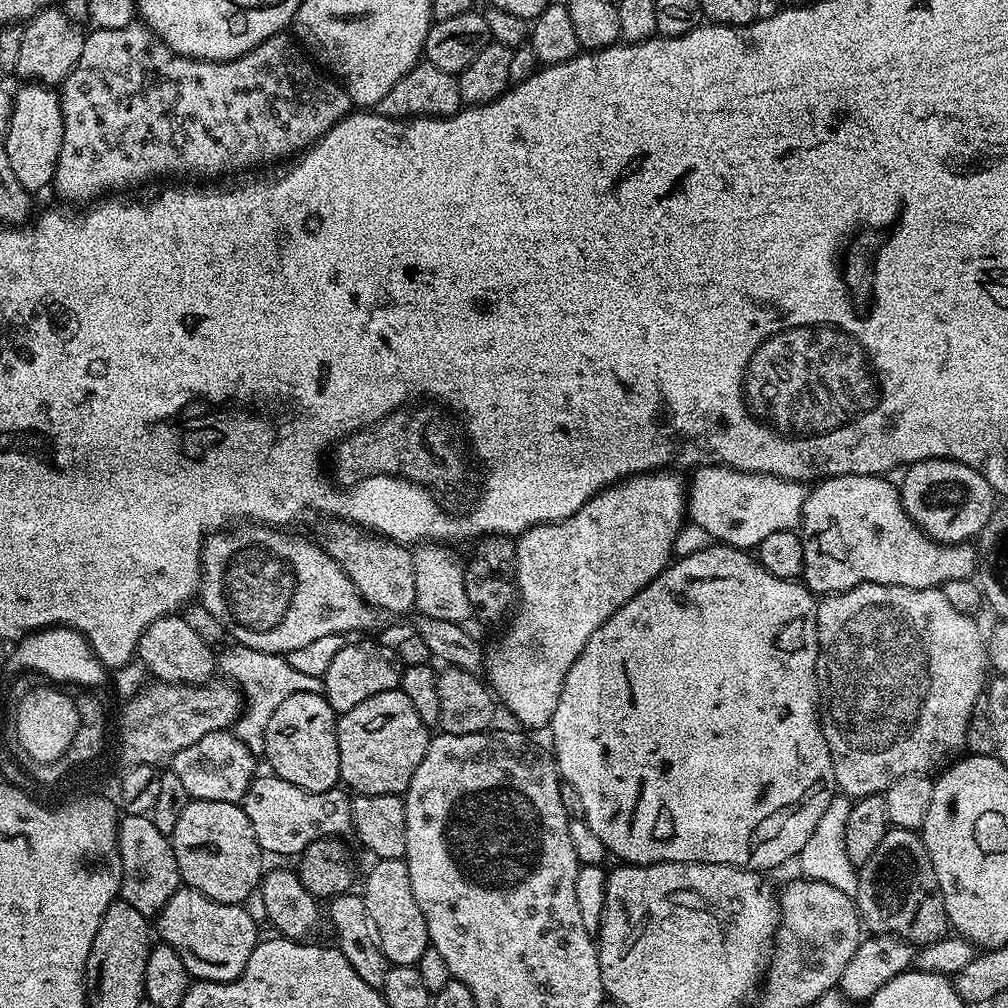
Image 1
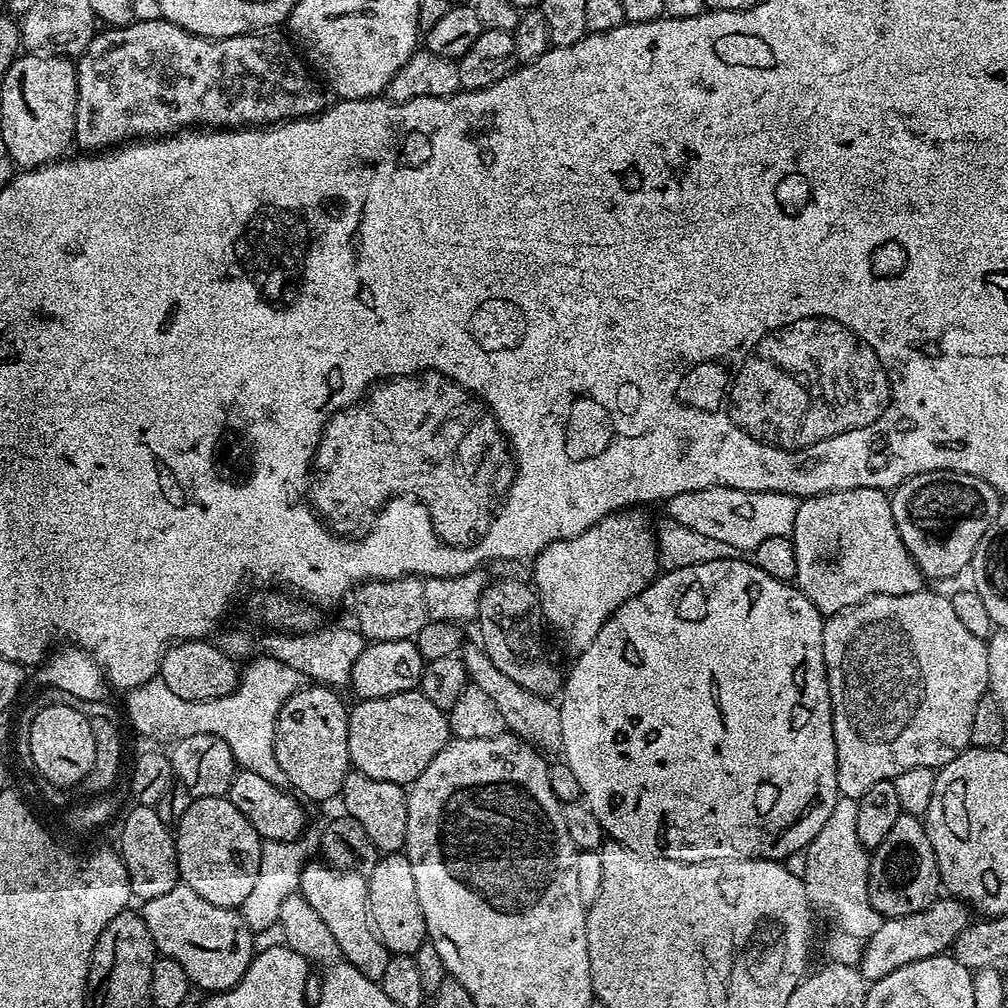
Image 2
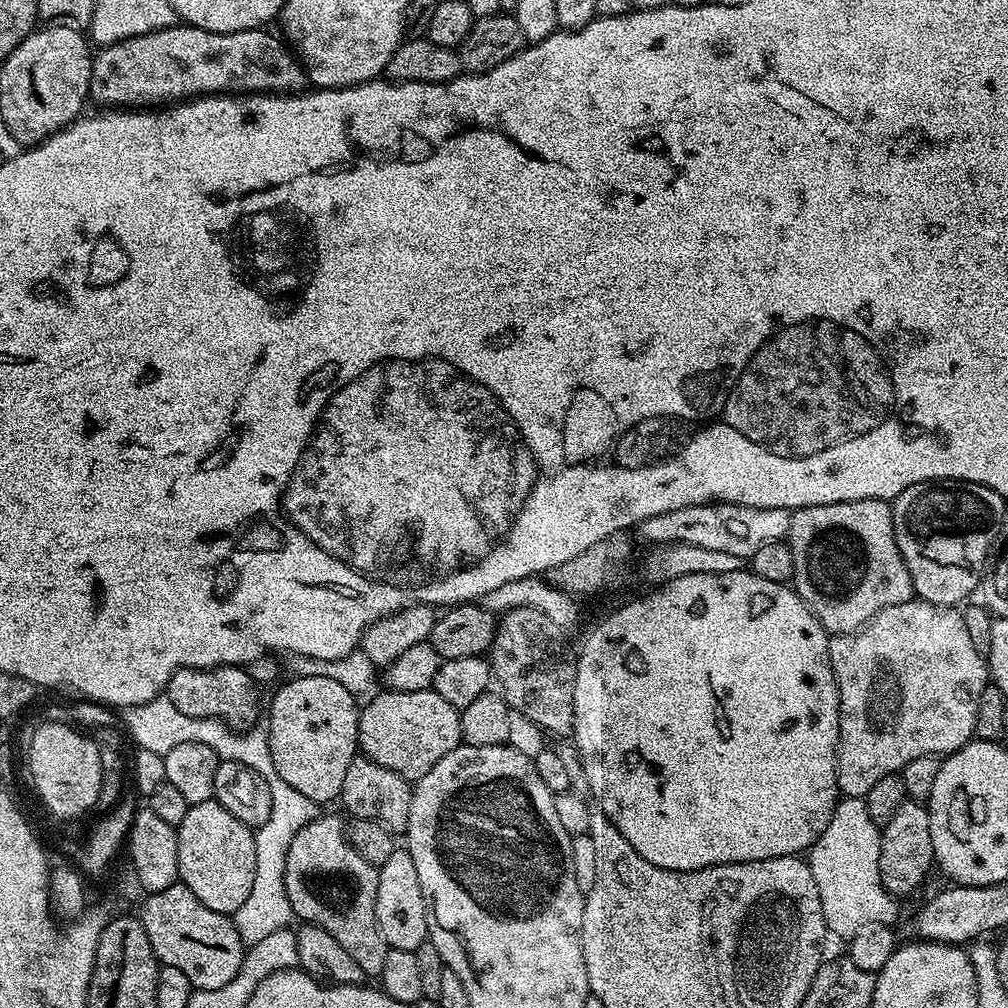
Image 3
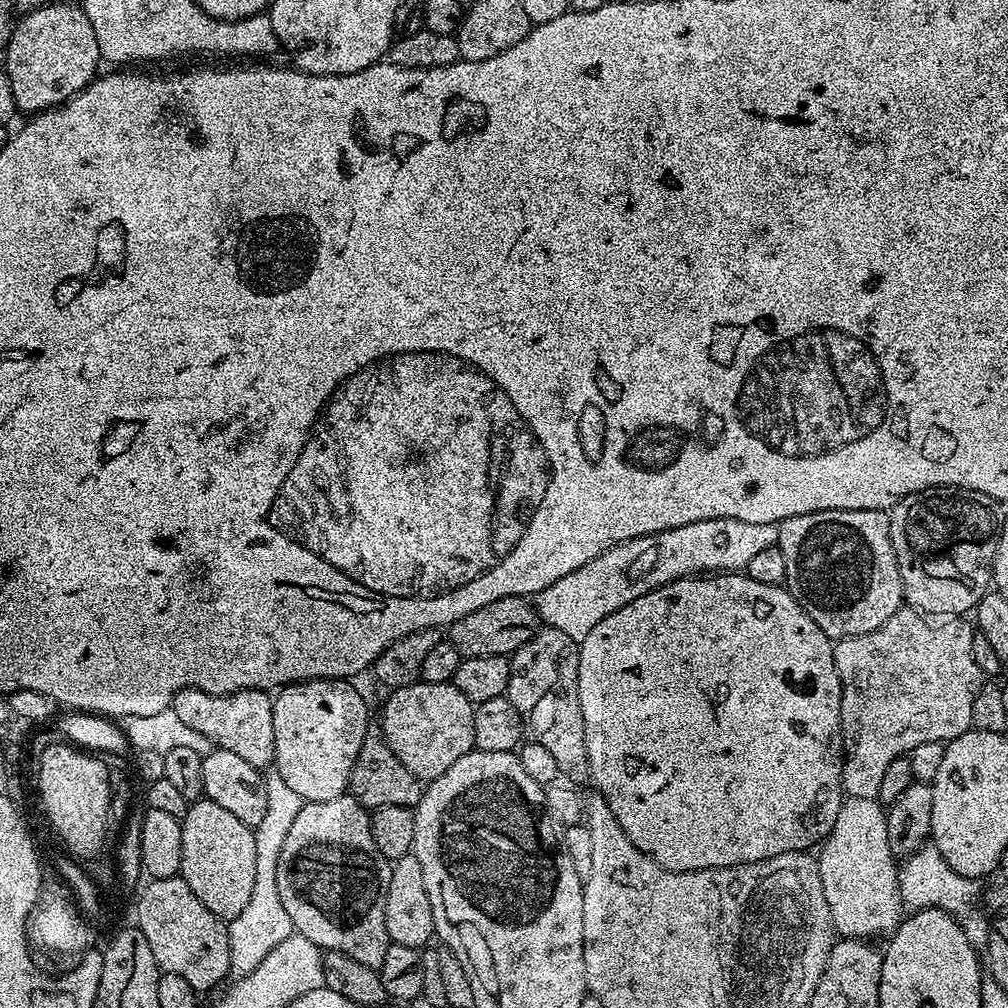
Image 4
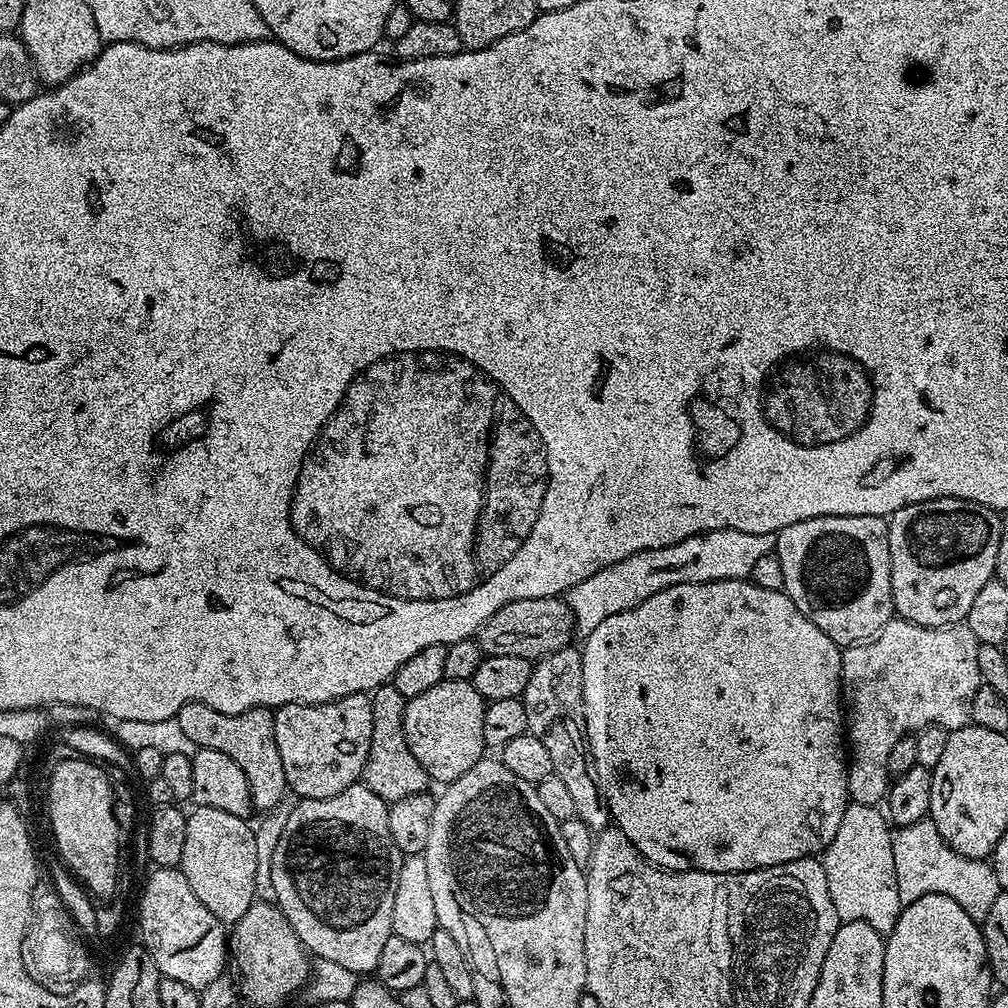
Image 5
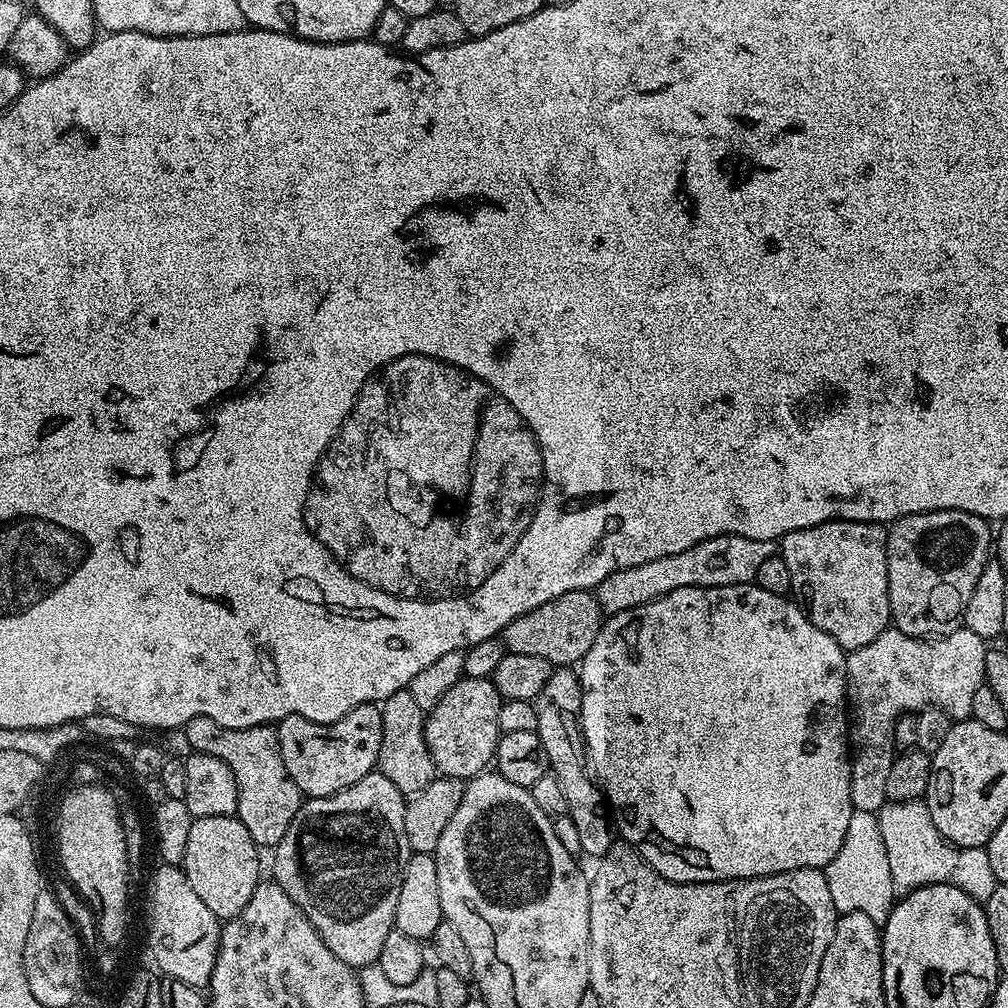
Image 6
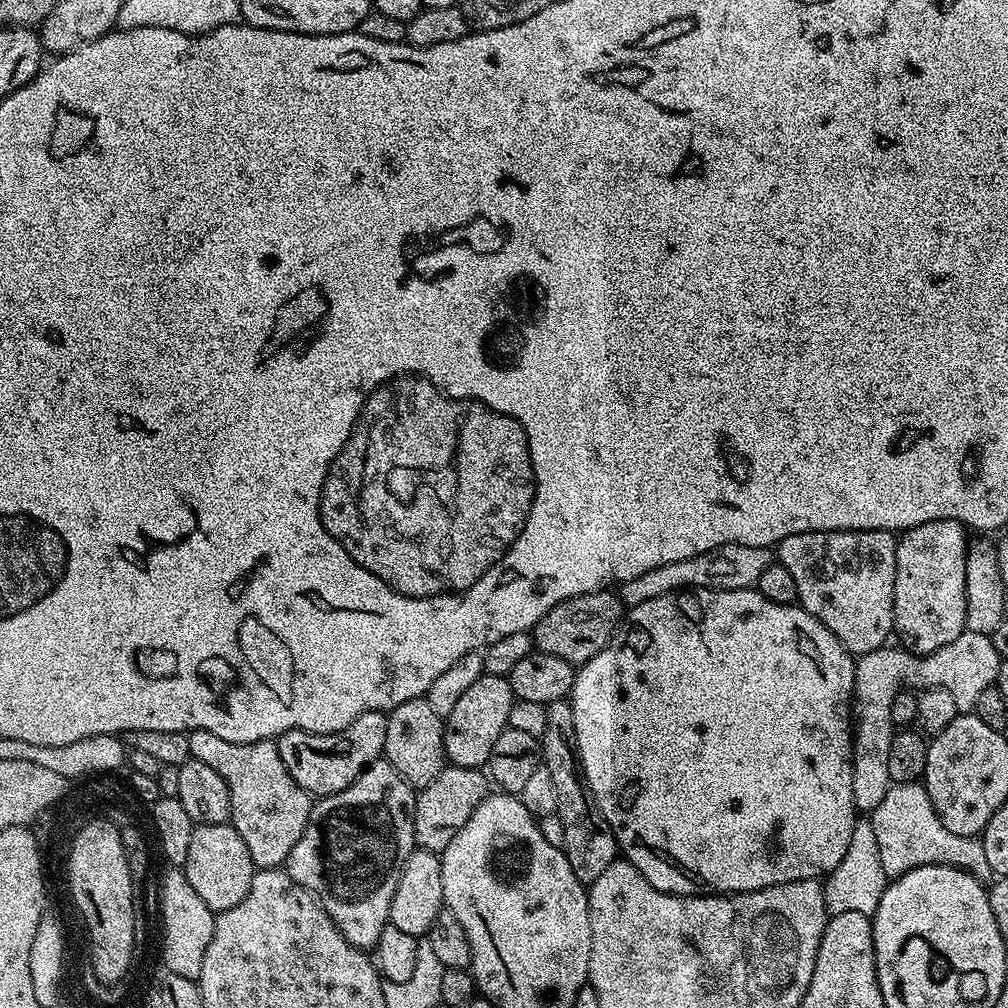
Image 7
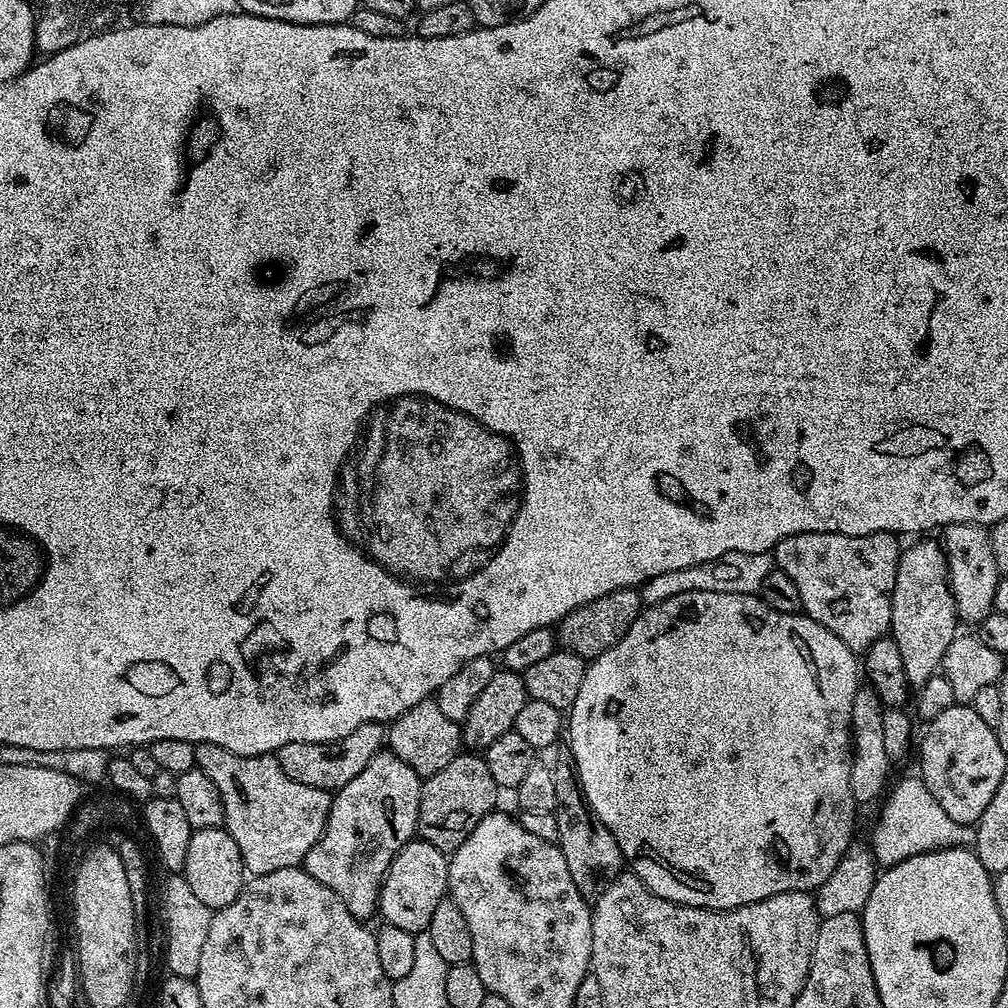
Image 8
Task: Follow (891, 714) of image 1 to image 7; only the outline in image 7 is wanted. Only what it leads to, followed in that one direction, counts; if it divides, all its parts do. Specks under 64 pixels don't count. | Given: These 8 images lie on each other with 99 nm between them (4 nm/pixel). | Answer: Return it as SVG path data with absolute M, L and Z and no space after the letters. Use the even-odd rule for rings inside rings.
M965 630L954 642L946 642L938 650L925 656L917 656L903 647L885 646L867 652L855 661L854 686L852 687L852 789L856 811L870 814L886 798L892 784L886 758L890 754L890 742L894 735L894 725L890 718L890 702L894 694L905 686L912 690L941 688L950 690L954 697L957 713L968 714L978 702L982 690L993 687L998 674L1001 658L994 650L991 636L974 634Z

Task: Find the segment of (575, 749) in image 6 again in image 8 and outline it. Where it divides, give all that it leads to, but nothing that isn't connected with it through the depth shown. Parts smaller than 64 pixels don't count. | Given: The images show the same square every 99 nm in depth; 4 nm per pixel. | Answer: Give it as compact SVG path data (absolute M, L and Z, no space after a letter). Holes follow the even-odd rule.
M571 763L555 765L554 790L558 790L556 817L558 818L558 838L556 844L562 850L562 858L566 858L566 867L570 869L570 878L574 878L574 886L578 886L585 898L595 898L611 886L612 881L621 875L625 858L620 852L618 842L610 830L600 821L580 790L580 781L575 767Z

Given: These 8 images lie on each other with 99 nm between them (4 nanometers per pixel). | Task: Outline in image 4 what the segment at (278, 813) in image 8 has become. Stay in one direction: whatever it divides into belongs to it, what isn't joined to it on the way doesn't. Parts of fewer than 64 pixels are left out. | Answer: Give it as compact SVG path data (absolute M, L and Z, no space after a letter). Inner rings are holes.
M183 688L174 694L171 710L190 730L206 734L213 746L238 754L250 766L267 769L275 761L273 697L262 688L247 688L225 696L210 694L197 688Z

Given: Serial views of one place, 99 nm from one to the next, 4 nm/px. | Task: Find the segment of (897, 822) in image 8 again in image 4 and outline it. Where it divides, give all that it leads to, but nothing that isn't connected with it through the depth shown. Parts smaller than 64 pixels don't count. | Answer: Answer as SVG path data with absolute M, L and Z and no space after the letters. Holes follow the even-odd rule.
M931 842L918 849L914 855L907 857L899 865L898 871L900 874L900 907L905 913L921 912L926 907L924 896L932 896L931 907L949 912L964 929L966 942L970 942L970 946L978 950L987 949L990 920L989 917L984 917L985 911L980 906L980 909L976 906L976 903L980 904L982 900L980 880L971 880L958 874L958 870L950 870L950 862L942 858L940 851Z

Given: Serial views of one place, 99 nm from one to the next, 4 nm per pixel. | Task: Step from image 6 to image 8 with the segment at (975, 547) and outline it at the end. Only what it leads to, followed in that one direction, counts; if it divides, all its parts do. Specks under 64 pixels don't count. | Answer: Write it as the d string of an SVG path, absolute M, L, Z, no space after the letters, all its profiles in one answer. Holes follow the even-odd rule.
M920 538L917 544L903 549L898 562L898 574L892 591L892 626L890 635L898 642L898 651L902 653L902 666L906 666L906 678L913 689L919 690L931 676L941 671L944 655L950 642L958 635L958 617L956 603L952 597L952 586L948 582L948 558L943 547L932 538Z

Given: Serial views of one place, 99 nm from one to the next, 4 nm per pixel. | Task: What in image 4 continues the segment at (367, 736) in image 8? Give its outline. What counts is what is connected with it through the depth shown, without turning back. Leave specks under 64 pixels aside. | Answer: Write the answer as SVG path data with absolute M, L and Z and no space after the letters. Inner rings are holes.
M305 680L293 682L275 693L272 709L274 710L274 770L309 804L314 802L330 802L330 798L338 798L349 791L348 783L354 770L354 762L358 758L358 750L362 750L362 742L366 738L370 721L368 721L368 704L364 696L355 688L355 683L343 680Z

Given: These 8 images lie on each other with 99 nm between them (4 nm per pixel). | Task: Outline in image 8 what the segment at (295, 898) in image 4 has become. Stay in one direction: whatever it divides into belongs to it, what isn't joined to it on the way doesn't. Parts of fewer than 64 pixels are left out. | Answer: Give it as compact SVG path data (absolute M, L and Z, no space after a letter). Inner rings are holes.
M382 750L377 756L370 758L370 762L366 762L366 770L362 770L362 774L350 778L346 786L335 789L324 832L306 854L302 867L311 876L318 878L322 886L334 890L334 894L342 898L346 910L350 910L350 914L354 914L359 920L368 922L372 915L377 915L384 875L388 873L388 867L398 853L417 835L421 783L422 777L410 770L410 766L402 762L402 758L395 756L391 750Z

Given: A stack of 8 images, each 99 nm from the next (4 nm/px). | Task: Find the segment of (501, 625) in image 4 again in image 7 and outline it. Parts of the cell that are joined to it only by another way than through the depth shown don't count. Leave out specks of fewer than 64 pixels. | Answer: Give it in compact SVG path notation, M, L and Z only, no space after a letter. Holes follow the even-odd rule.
M612 590L587 592L569 600L562 600L531 629L535 651L554 654L554 658L562 658L574 666L582 665L612 641L612 635L620 627L625 615L624 601Z

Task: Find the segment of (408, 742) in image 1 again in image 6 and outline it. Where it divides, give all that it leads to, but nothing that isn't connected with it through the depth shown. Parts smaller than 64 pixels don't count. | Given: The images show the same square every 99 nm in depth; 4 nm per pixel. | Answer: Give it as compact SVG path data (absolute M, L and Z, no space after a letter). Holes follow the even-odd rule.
M465 676L463 680L454 682L454 686L446 690L446 694L442 694L436 706L427 709L424 718L424 741L430 750L430 758L434 758L434 766L440 776L467 782L473 776L480 775L493 763L496 747L502 735L498 726L498 710L501 703L502 698L490 678L483 680Z

